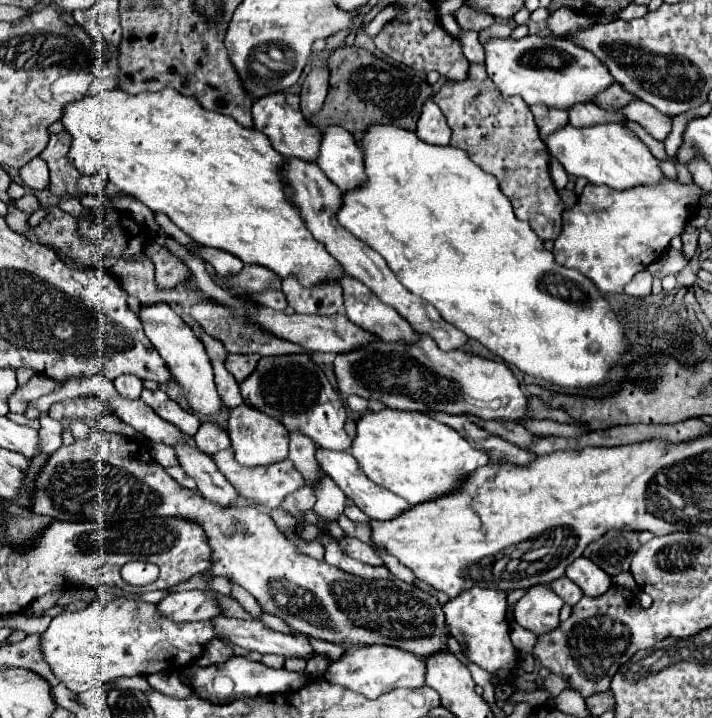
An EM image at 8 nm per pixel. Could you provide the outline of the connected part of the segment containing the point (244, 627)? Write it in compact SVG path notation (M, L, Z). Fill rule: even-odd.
M213 617L213 629L217 629L217 637L223 637L225 641L229 641L231 645L239 645L247 651L257 651L257 653L275 653L275 655L283 655L283 657L305 657L309 659L315 651L311 649L309 641L301 635L301 633L277 633L273 629L269 629L267 625L263 625L261 621L249 621L249 619L235 619L235 617Z

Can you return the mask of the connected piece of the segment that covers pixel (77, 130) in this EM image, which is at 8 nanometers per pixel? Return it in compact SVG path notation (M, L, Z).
M123 89L103 91L95 97L67 103L61 123L73 139L69 161L79 173L95 175L105 169L115 187L133 195L151 211L167 213L169 219L197 243L223 249L243 263L269 267L279 277L297 275L303 285L315 285L343 275L339 263L313 239L297 209L285 199L281 183L281 165L285 157L271 147L261 131L247 129L229 115L207 111L197 105L195 97L181 97L175 89L137 95L125 93Z

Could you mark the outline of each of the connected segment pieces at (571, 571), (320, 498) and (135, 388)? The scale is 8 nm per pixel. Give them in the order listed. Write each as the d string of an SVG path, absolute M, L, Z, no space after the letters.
M587 557L575 559L567 567L565 575L575 581L585 595L591 597L602 595L612 585L612 578L599 565L593 565L593 561L589 561Z
M323 475L321 481L315 485L315 495L317 495L317 503L313 511L323 519L337 519L343 513L347 497L327 475Z
M121 375L121 377L117 377L117 379L113 381L113 385L115 385L117 393L119 393L121 397L125 397L125 399L139 399L141 389L143 389L141 379L137 379L137 377L133 377L133 375Z

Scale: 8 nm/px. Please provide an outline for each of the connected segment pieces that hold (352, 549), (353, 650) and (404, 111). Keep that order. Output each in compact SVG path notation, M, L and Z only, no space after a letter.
M343 537L343 539L339 539L339 545L343 547L345 555L349 555L349 557L361 561L361 563L367 563L367 565L383 565L383 559L379 557L379 553L371 545L363 543L359 539Z
M351 645L329 665L325 677L331 683L339 683L355 693L361 693L367 699L377 699L397 687L421 687L425 683L425 663L421 657L413 657L413 653L405 653L403 649L393 649L389 645Z
M341 47L335 51L335 57L327 61L331 79L329 93L323 103L323 109L313 115L313 125L317 129L325 129L329 125L341 125L353 133L359 141L363 131L373 123L391 123L403 129L415 131L421 105L433 95L431 85L425 81L423 73L403 71L379 57L375 57L367 49L359 47Z

